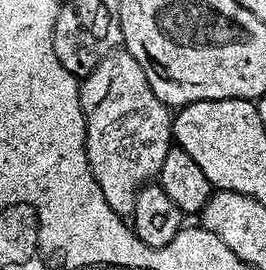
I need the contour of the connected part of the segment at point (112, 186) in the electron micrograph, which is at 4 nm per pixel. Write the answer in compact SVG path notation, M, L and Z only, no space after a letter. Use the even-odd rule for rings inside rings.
M123 49L111 51L89 75L83 76L80 83L80 108L84 114L84 148L86 149L90 173L94 177L94 181L98 181L98 189L102 189L102 197L106 197L106 205L110 205L110 209L114 209L114 213L118 213L121 217L130 217L134 213L136 194L141 187L159 176L162 169L162 161L166 161L166 153L173 146L173 112L168 104L163 103L158 97L154 97L154 93L150 89L150 81L146 81L146 73L142 73L142 65L138 65L138 61L134 61L134 57L130 57L130 53Z

